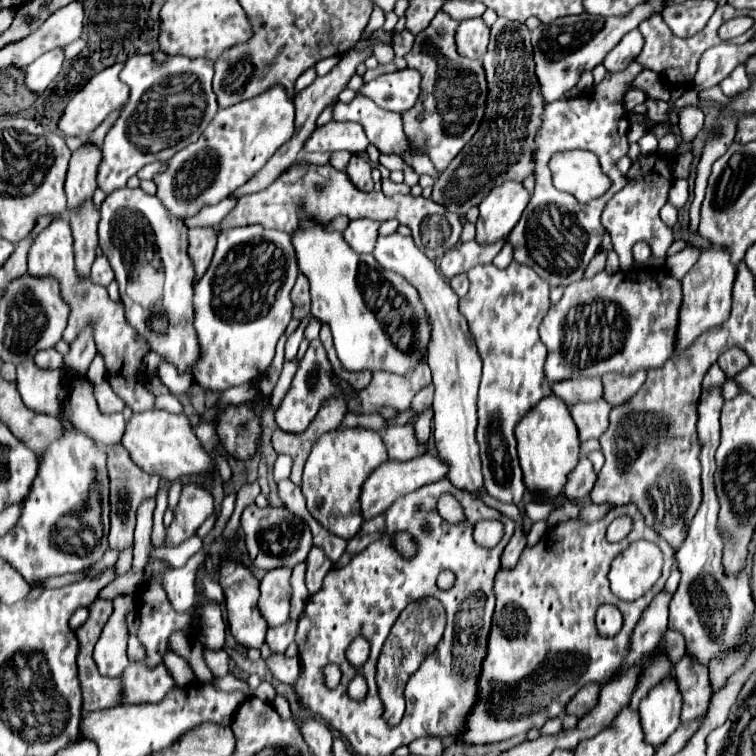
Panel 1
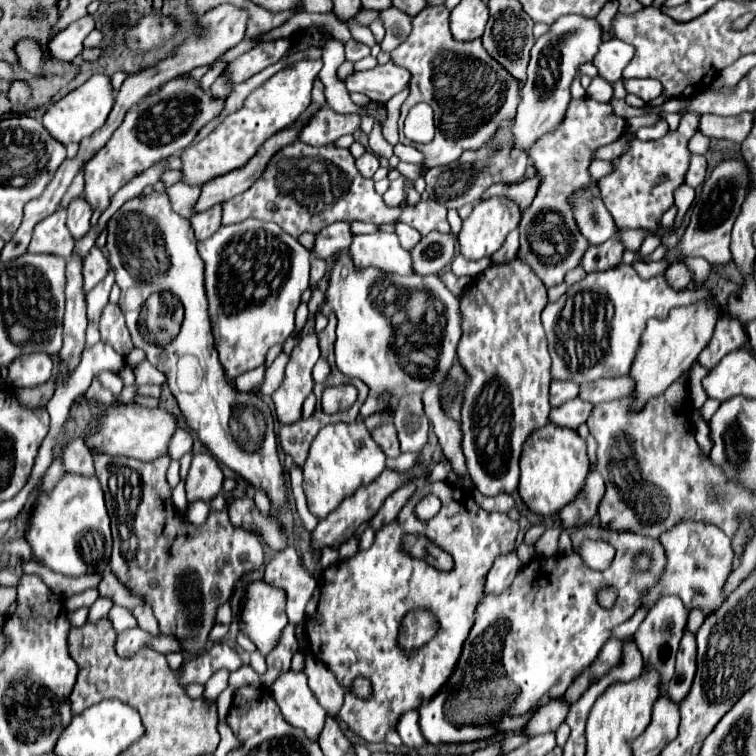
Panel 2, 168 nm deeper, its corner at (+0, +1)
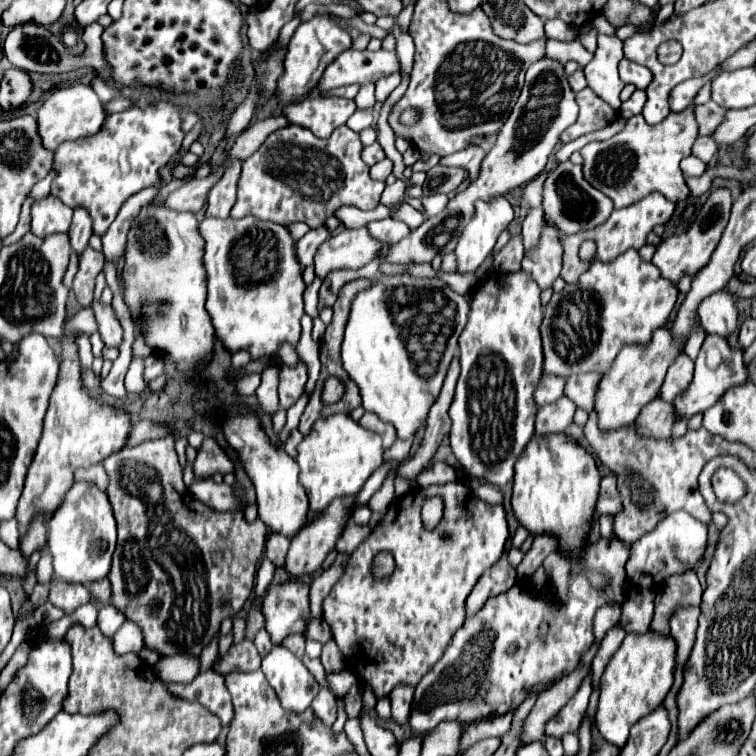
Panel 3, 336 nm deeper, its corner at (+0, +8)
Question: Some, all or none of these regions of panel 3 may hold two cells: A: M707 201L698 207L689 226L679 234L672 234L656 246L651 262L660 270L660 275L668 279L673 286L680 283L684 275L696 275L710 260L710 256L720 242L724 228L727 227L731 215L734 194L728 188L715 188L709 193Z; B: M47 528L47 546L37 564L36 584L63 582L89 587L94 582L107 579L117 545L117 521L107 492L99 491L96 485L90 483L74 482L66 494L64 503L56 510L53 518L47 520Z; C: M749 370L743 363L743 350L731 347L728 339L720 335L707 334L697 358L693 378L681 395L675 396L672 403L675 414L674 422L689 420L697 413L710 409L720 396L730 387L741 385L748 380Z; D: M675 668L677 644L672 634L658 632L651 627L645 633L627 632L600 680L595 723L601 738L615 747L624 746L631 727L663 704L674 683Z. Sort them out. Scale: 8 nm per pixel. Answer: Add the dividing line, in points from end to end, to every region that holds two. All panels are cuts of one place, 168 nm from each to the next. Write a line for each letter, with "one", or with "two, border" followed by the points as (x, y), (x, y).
A: one
B: two, border (46, 551), (52, 558), (52, 581)
C: one
D: one

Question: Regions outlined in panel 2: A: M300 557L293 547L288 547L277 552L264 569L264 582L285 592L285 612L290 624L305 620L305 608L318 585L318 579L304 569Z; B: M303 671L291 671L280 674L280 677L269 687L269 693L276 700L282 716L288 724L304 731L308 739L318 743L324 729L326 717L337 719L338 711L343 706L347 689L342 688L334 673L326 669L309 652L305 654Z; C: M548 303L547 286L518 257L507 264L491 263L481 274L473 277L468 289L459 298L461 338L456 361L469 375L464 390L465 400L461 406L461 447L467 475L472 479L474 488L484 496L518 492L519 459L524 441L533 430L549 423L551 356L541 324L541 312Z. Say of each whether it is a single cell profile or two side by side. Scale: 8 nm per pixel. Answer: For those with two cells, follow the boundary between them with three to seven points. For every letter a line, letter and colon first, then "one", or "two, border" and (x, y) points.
A: one
B: two, border (303, 670), (309, 690), (328, 715)
C: one

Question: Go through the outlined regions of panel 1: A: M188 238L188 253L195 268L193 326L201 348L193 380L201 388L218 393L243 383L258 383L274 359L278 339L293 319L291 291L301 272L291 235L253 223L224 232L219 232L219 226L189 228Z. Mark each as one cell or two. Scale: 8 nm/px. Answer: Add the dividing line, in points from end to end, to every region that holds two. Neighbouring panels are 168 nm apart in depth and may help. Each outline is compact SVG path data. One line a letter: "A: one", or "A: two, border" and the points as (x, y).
A: two, border (219, 232), (216, 235), (215, 247), (207, 269), (195, 280)

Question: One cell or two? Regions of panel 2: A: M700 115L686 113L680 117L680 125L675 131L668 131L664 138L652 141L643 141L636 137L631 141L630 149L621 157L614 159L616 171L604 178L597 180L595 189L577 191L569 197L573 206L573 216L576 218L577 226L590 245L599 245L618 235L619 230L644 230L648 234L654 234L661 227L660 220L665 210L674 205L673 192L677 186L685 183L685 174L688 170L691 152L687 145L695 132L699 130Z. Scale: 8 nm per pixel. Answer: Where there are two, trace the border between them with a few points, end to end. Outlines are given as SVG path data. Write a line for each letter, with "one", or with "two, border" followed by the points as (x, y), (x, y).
A: two, border (596, 188), (600, 200), (611, 215), (618, 231)

